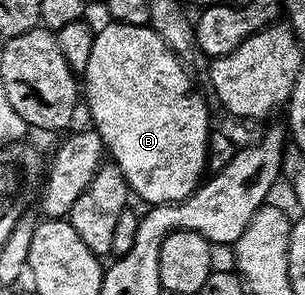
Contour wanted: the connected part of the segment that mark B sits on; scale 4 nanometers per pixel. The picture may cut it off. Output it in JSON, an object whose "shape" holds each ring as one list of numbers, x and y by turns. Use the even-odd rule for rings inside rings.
{"shape":[[106,22,106,25,95,31,92,42,92,55,88,58,88,66,84,73,84,104,90,107,90,116,94,119,93,131,98,133,102,139,103,149,108,153,109,159,118,165,128,182,131,193,142,200,147,200,147,205,155,204,176,204,178,201,188,198,195,192,199,184,203,183,204,175,208,168,208,153,210,151,210,112,206,109,206,100,194,89,194,84,190,81,191,73,185,64,176,58,174,51,156,34,149,26,132,26,131,24,116,24]]}

